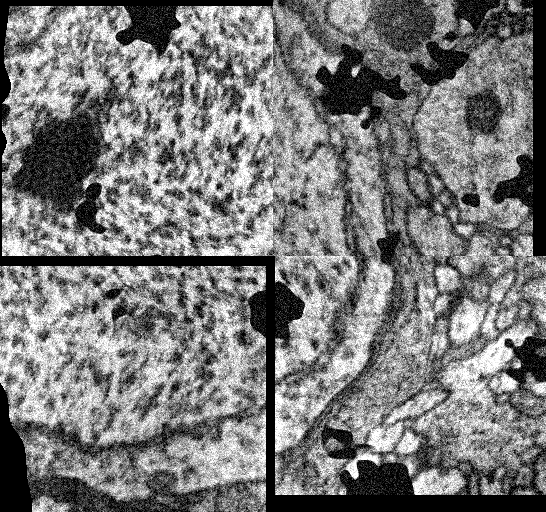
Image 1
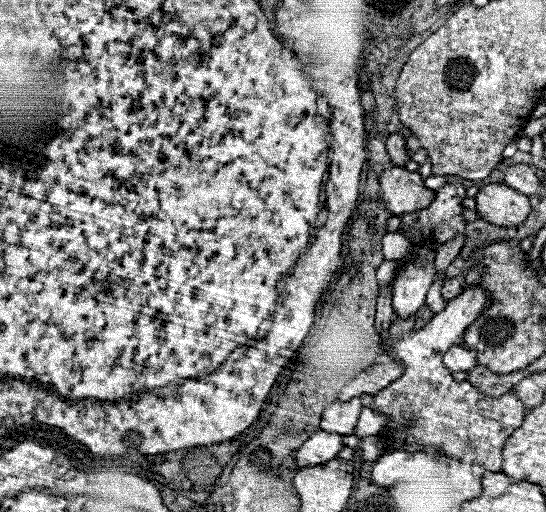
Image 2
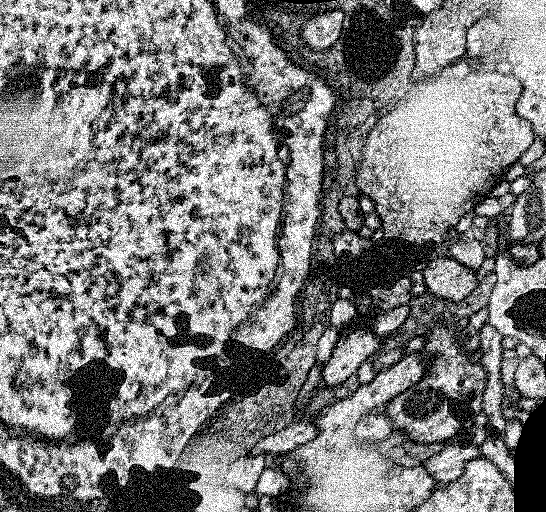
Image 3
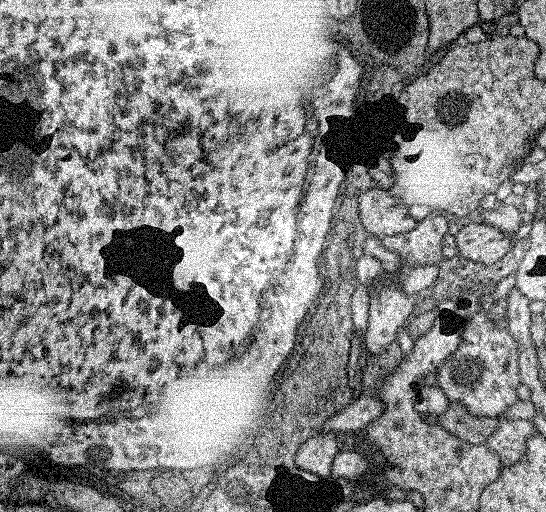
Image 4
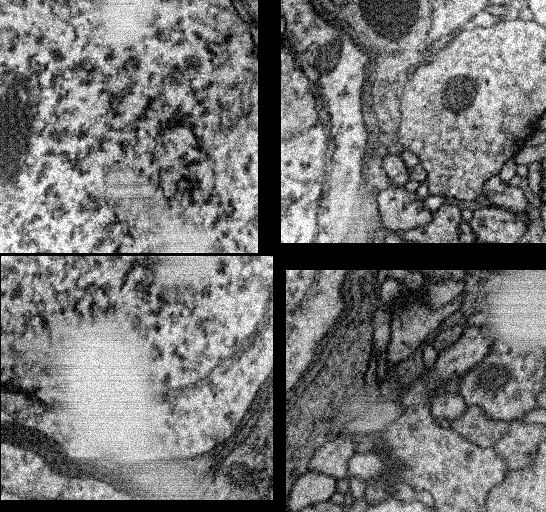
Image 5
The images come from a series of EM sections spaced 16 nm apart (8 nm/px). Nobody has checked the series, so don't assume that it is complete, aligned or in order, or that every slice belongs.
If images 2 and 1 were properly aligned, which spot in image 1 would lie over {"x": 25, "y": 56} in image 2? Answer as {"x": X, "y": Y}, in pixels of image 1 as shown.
{"x": 76, "y": 95}

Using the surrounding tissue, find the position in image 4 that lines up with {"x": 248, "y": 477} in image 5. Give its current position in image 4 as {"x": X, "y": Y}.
{"x": 248, "y": 496}

